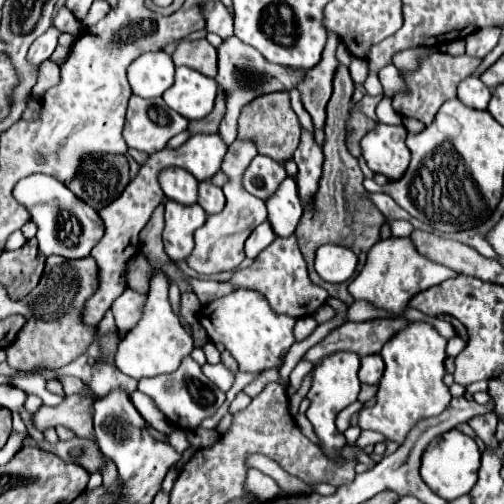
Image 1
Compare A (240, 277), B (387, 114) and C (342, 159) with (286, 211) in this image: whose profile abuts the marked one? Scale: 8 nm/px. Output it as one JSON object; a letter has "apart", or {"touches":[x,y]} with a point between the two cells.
{"A":{"touches":[285,236]},"B":"apart","C":{"touches":[300,220]}}

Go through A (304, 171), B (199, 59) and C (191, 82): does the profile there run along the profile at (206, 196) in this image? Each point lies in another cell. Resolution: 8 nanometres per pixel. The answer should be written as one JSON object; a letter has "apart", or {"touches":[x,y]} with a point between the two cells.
{"A":"apart","B":"apart","C":"apart"}

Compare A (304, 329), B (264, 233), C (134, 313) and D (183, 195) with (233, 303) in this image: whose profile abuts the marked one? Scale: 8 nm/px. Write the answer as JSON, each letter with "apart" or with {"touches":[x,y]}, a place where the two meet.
{"A":{"touches":[293,331]},"B":"apart","C":"apart","D":"apart"}

